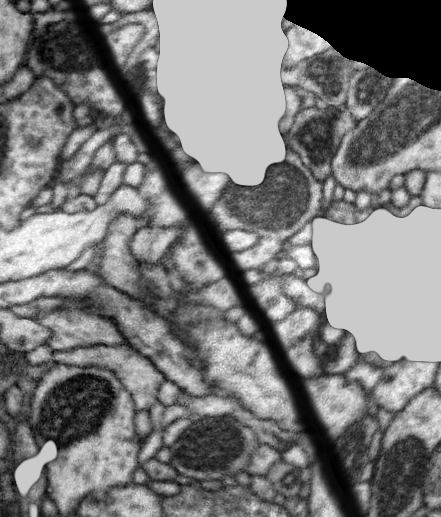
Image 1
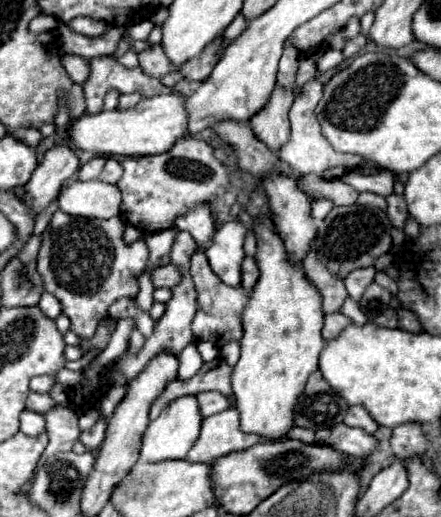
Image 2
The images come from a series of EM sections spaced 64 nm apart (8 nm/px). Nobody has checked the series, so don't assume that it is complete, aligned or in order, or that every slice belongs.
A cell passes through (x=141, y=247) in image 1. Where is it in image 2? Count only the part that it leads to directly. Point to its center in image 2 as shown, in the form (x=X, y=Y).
(x=241, y=83)

